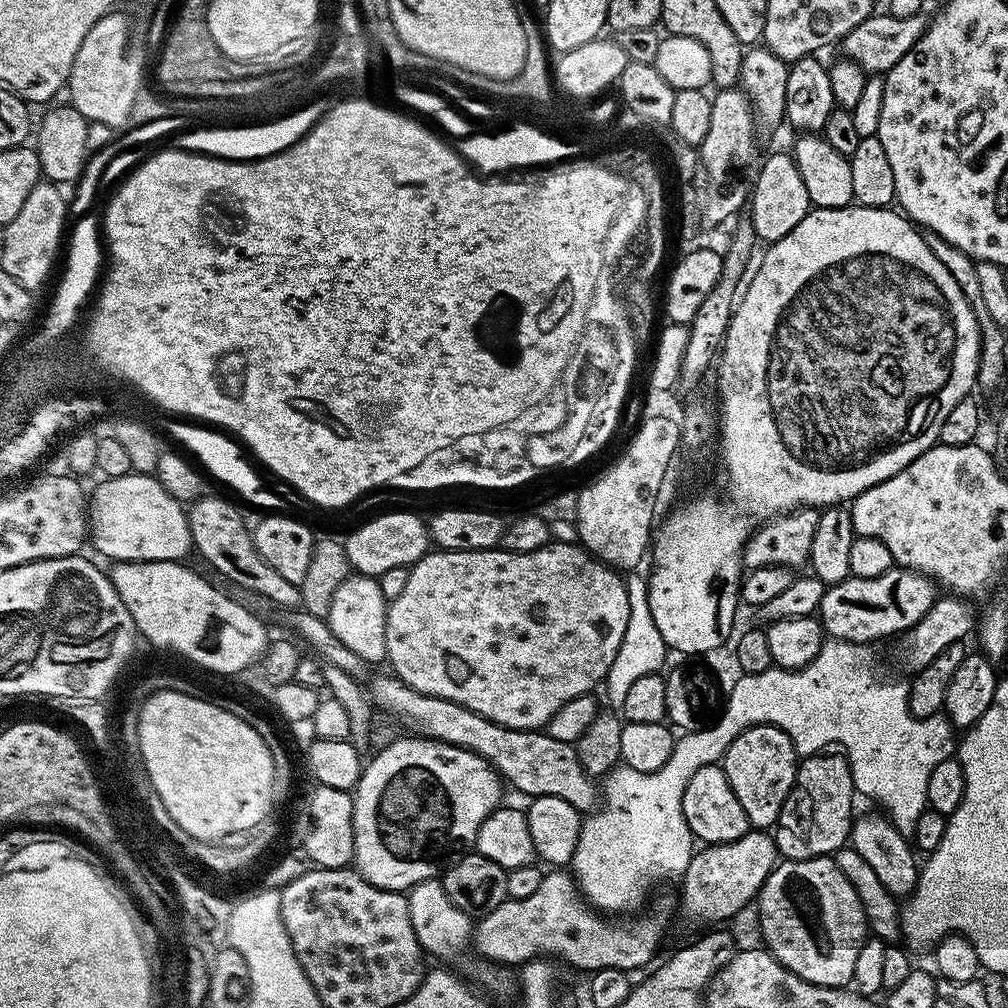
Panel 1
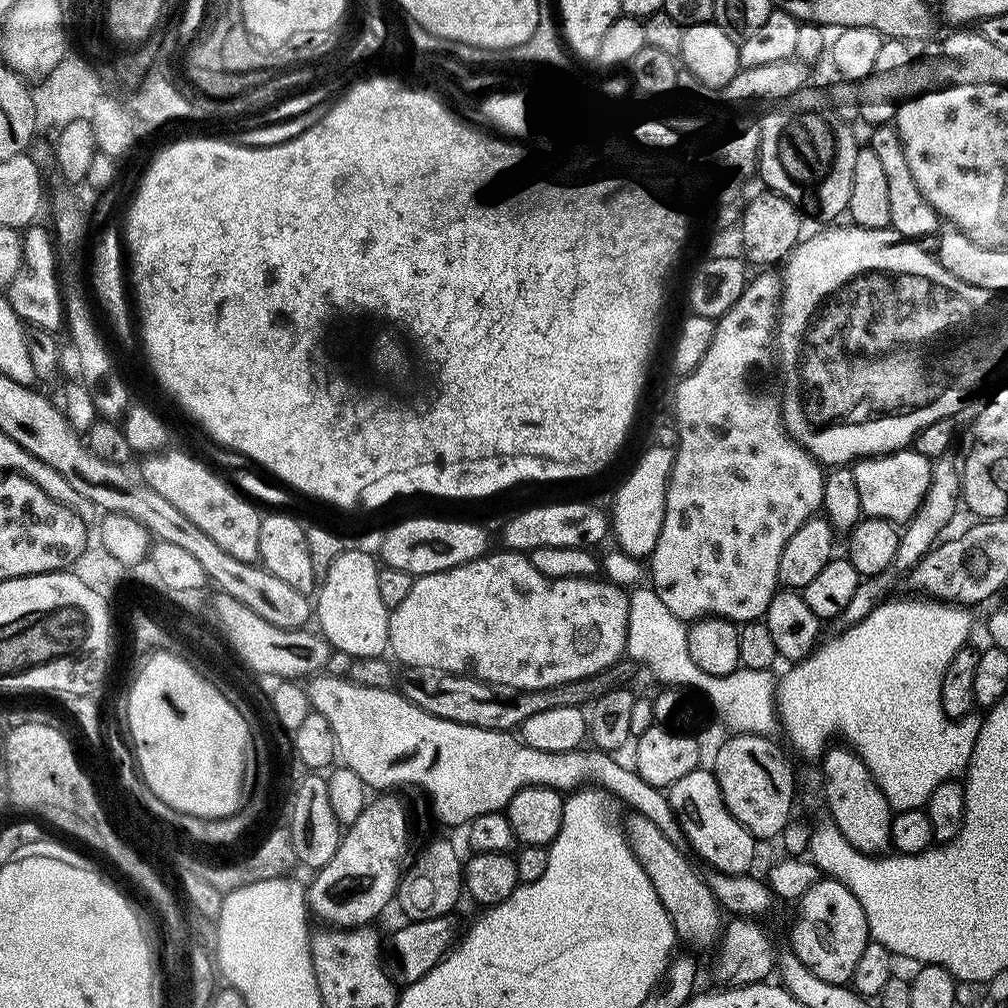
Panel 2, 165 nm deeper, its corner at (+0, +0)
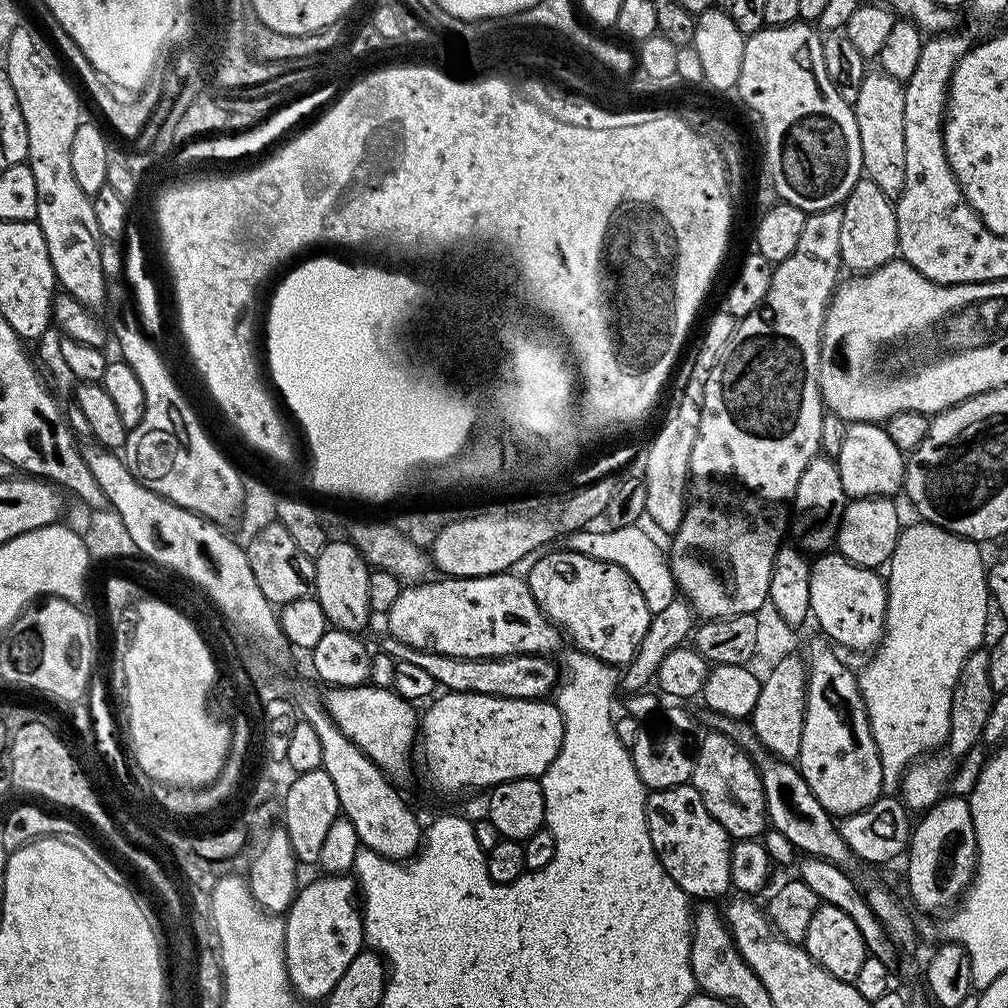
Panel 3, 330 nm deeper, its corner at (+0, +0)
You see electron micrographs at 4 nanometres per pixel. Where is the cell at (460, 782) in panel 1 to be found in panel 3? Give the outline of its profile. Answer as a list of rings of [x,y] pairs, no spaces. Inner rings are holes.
[[[321,875],[321,880],[308,884],[299,889],[295,900],[292,901],[283,917],[285,926],[285,968],[288,971],[289,982],[296,996],[305,1001],[323,1001],[342,978],[342,973],[350,962],[361,952],[366,944],[364,918],[358,907],[358,884],[351,875]]]

